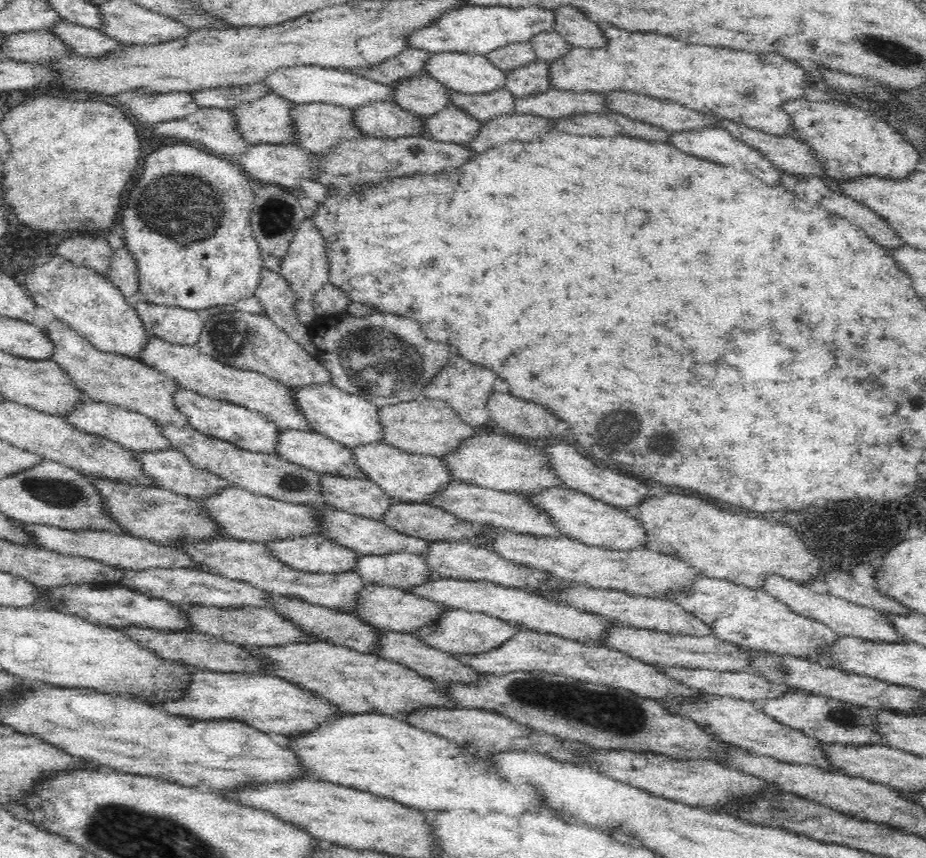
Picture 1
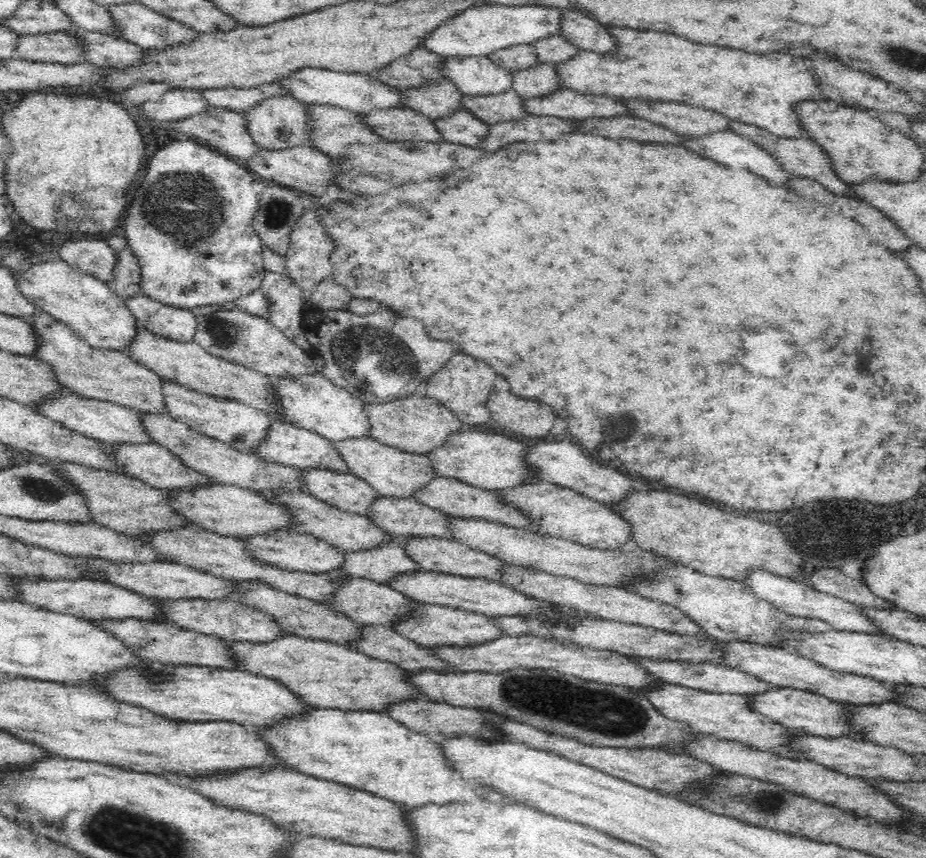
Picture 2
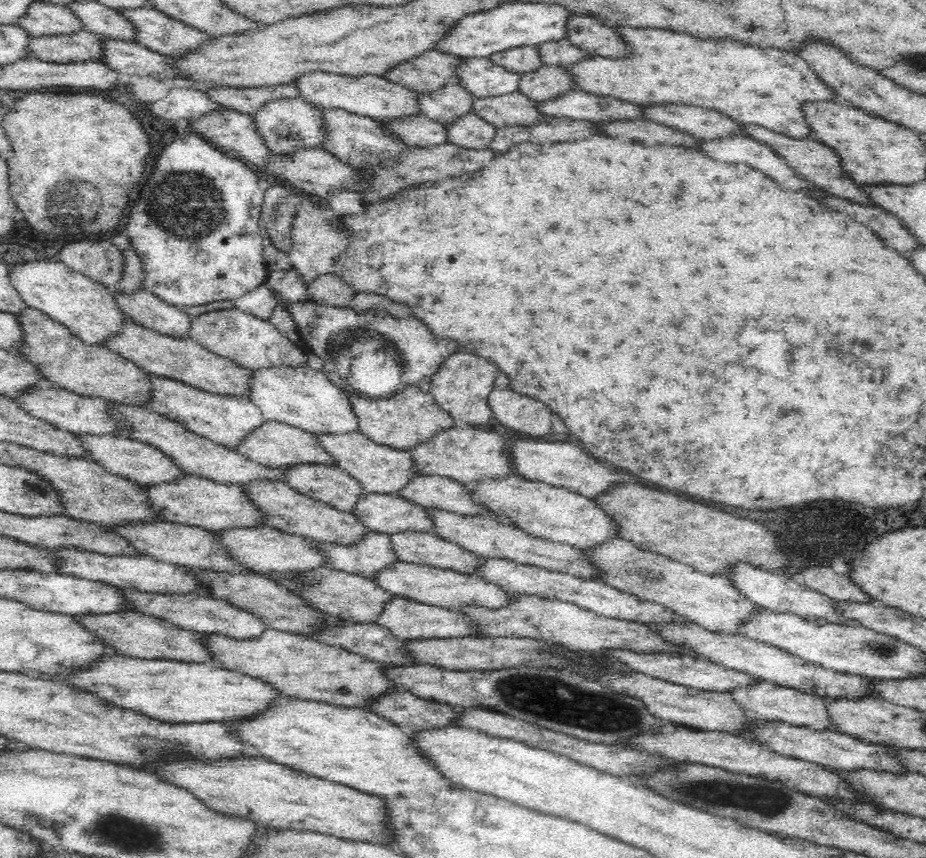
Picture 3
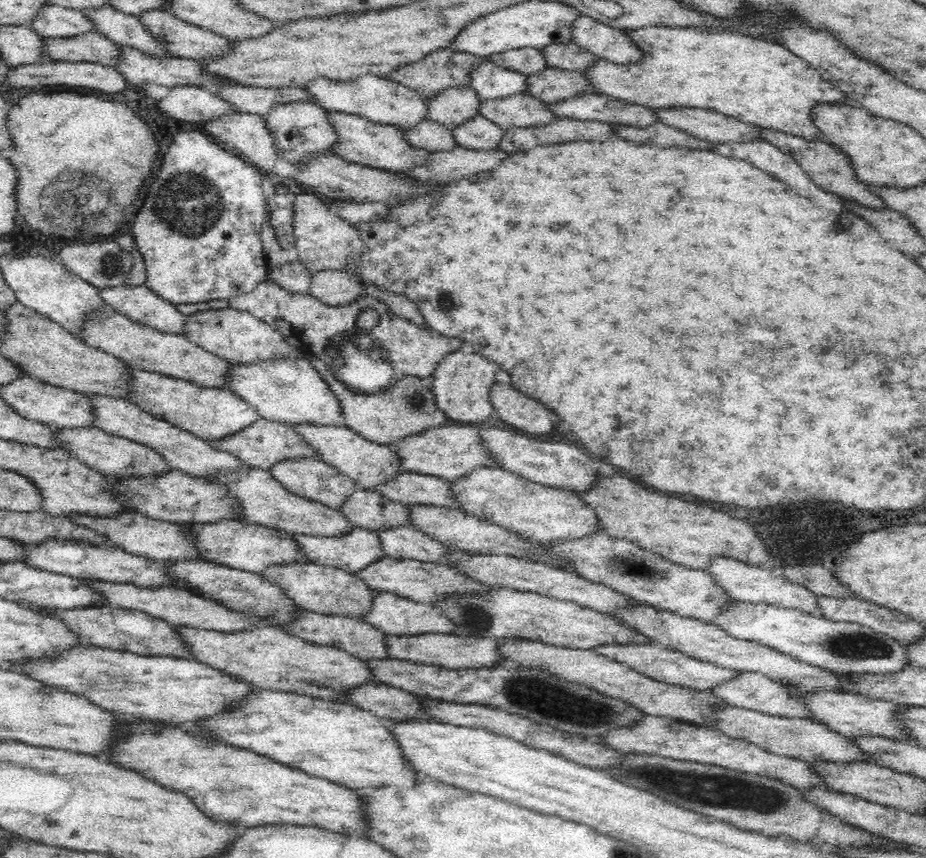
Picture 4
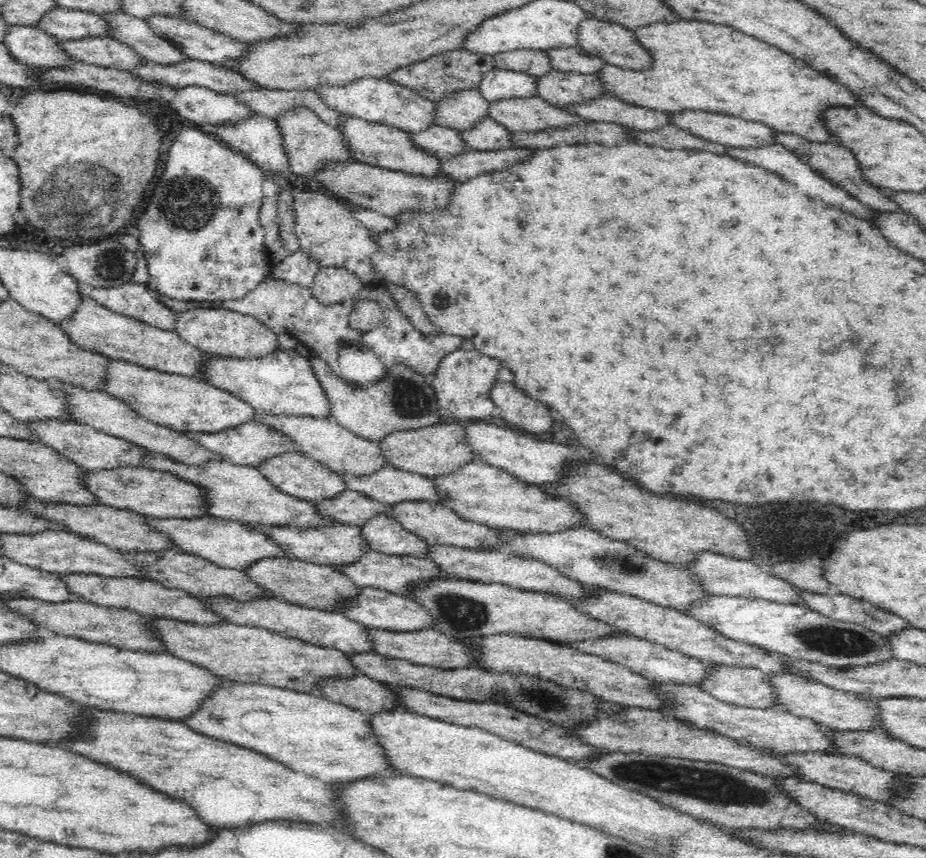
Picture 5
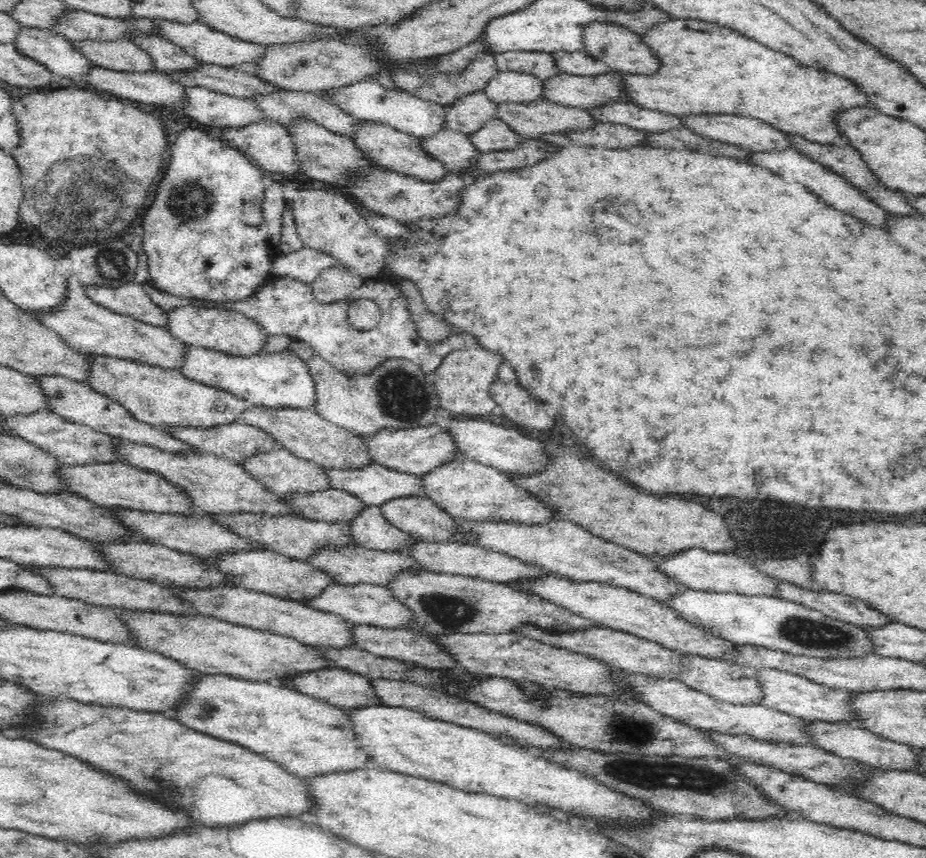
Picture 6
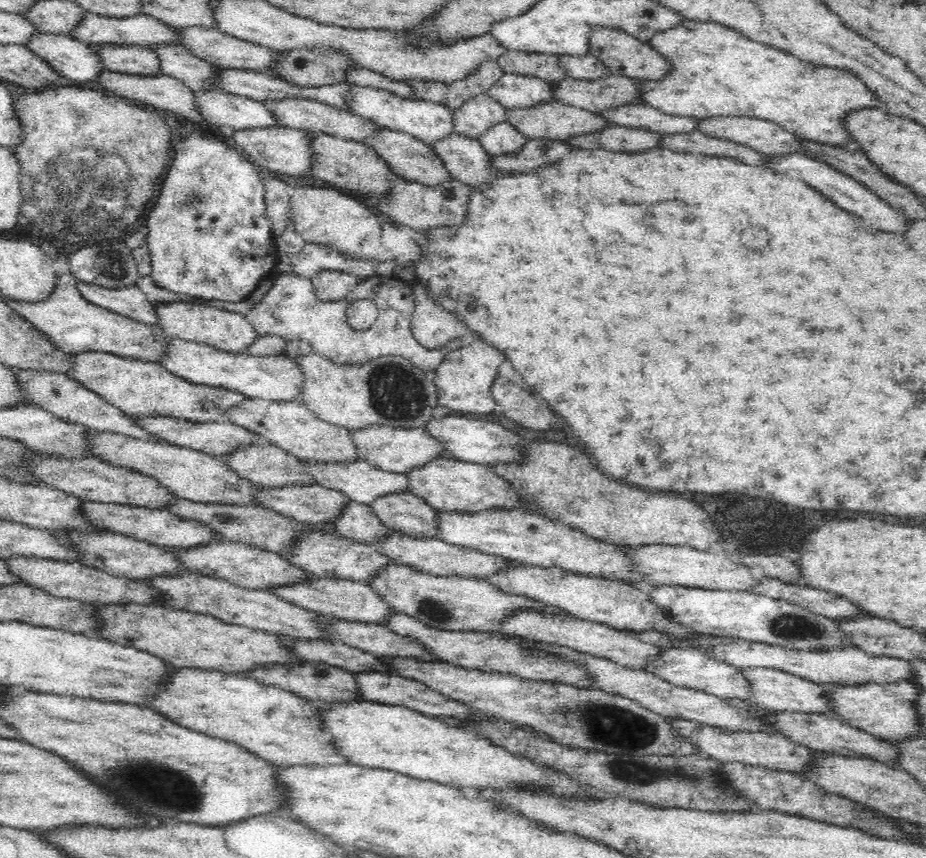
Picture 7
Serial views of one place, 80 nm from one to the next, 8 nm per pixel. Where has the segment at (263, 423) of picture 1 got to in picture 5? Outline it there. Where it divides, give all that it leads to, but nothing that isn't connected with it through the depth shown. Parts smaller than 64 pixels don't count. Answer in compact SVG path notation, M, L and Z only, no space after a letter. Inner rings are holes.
M117 359L109 367L106 393L126 401L143 418L185 433L224 433L254 421L257 416L245 400L200 379L144 369Z

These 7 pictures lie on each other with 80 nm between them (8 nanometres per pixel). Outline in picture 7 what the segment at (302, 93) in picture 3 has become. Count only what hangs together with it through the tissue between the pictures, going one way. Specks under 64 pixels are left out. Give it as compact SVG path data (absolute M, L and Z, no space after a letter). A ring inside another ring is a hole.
M370 85L350 86L347 93L343 96L343 100L345 100L345 104L347 104L346 109L350 113L370 120L378 127L407 132L423 140L426 144L432 144L454 131L451 117L453 112L450 112L446 105L436 104L429 100L398 96Z

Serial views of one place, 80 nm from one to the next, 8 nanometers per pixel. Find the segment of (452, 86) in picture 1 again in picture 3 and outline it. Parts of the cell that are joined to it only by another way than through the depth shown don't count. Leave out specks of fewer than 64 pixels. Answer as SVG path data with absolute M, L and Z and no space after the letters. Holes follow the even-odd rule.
M489 57L462 59L455 68L460 86L474 99L516 92L519 73L497 65Z

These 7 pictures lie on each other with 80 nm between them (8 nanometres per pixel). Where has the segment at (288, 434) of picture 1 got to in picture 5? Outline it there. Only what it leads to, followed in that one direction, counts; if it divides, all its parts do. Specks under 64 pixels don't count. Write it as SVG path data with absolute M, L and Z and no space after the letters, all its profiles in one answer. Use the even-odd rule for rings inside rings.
M254 420L224 433L186 433L186 435L192 437L192 439L198 439L210 451L222 453L228 460L232 460L238 465L258 467L270 458L276 458L276 456L282 456L282 454L292 454L292 452L300 453L300 445L290 435L279 432L274 426L265 424L263 420Z

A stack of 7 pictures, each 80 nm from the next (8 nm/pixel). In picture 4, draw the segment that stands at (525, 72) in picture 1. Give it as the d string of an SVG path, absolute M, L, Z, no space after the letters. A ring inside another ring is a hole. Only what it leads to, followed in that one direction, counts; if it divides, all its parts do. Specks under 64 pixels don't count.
M546 67L526 77L525 92L549 105L584 93L586 85L585 76L580 71Z

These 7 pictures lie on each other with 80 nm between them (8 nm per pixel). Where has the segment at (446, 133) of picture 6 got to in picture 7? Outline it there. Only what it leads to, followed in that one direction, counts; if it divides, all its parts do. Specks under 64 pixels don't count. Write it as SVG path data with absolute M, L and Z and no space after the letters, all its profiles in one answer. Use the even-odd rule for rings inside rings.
M452 131L430 145L452 179L479 187L498 175L495 168L489 166L490 155L475 138Z

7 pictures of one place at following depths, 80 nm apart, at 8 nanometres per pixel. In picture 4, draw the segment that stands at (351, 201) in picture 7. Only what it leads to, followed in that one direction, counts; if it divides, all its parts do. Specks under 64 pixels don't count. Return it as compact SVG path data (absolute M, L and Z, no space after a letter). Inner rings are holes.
M301 193L297 195L295 215L293 218L293 235L295 236L295 257L308 274L326 270L342 269L350 256L363 251L354 225L331 213L330 202L316 194Z

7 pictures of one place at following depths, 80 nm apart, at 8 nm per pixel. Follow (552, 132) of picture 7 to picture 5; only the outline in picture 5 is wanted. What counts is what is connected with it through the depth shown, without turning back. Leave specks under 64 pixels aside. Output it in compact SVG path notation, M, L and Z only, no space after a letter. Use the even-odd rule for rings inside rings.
M538 95L494 101L487 108L487 116L511 133L539 131L582 121L566 112L565 107L552 106Z

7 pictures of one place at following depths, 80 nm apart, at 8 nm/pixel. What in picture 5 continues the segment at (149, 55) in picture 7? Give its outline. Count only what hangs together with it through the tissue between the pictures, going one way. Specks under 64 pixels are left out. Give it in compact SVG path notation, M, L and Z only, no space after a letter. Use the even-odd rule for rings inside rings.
M110 35L58 41L57 46L67 58L75 60L76 63L82 61L108 68L130 70L142 60L130 47L114 40Z

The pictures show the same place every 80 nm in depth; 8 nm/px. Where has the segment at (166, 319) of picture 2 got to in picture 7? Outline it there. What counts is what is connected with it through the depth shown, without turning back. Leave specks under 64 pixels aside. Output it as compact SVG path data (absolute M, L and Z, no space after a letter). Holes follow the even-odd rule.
M79 281L78 289L86 300L108 311L117 312L142 324L158 325L160 322L155 304L148 300L146 293L137 284L122 288L104 288Z

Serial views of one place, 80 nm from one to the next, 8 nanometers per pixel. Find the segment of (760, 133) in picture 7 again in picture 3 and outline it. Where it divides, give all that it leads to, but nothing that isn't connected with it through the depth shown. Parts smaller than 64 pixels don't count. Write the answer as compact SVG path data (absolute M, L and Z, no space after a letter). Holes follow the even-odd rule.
M661 104L656 106L642 106L646 120L672 126L680 132L690 134L692 138L710 140L718 136L738 135L741 132L740 123L730 120L728 116L708 110L708 108L694 108L694 106Z

